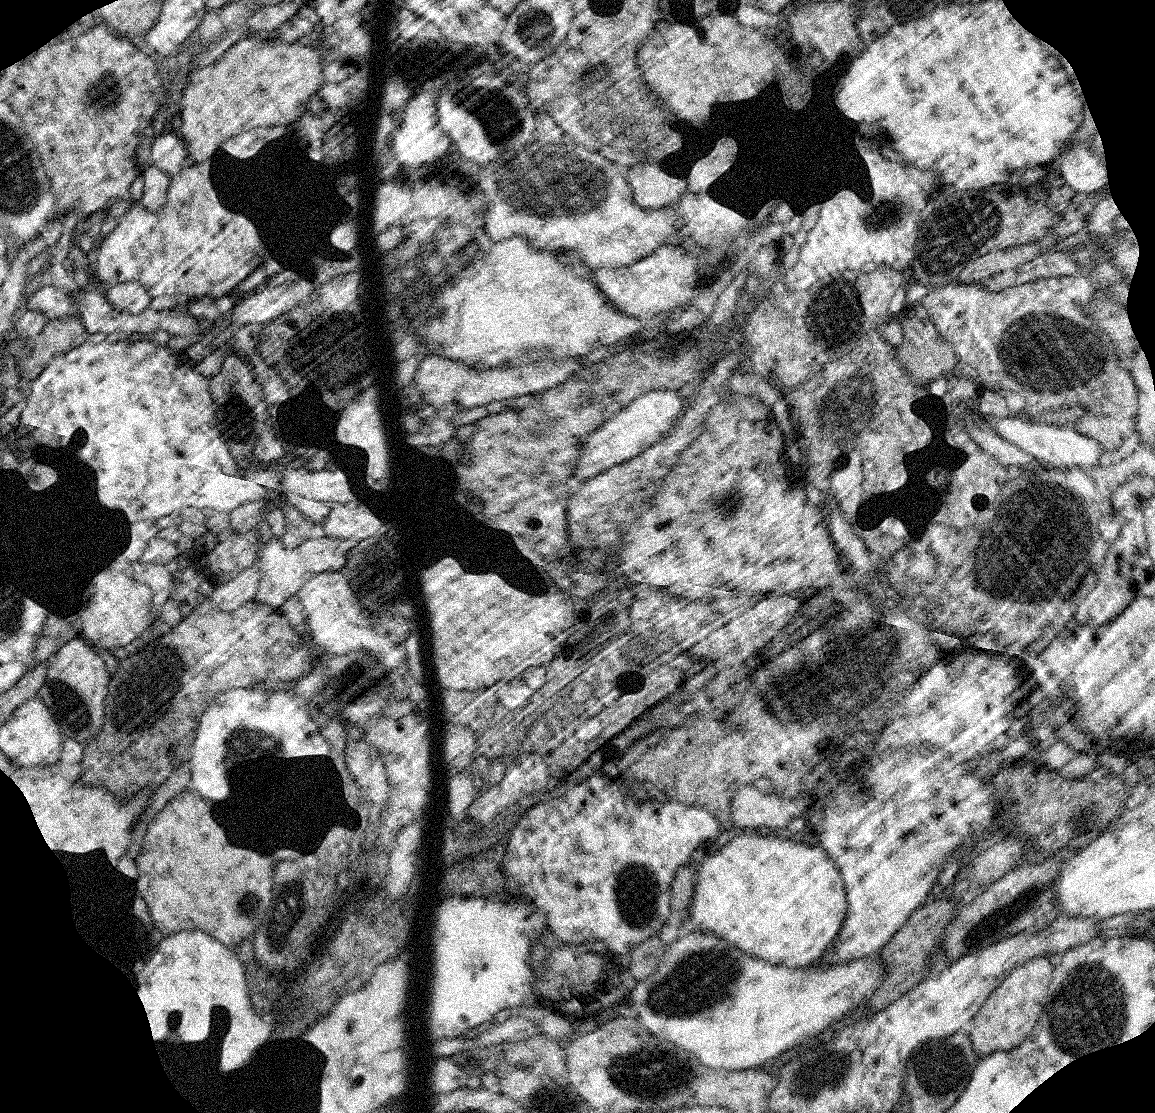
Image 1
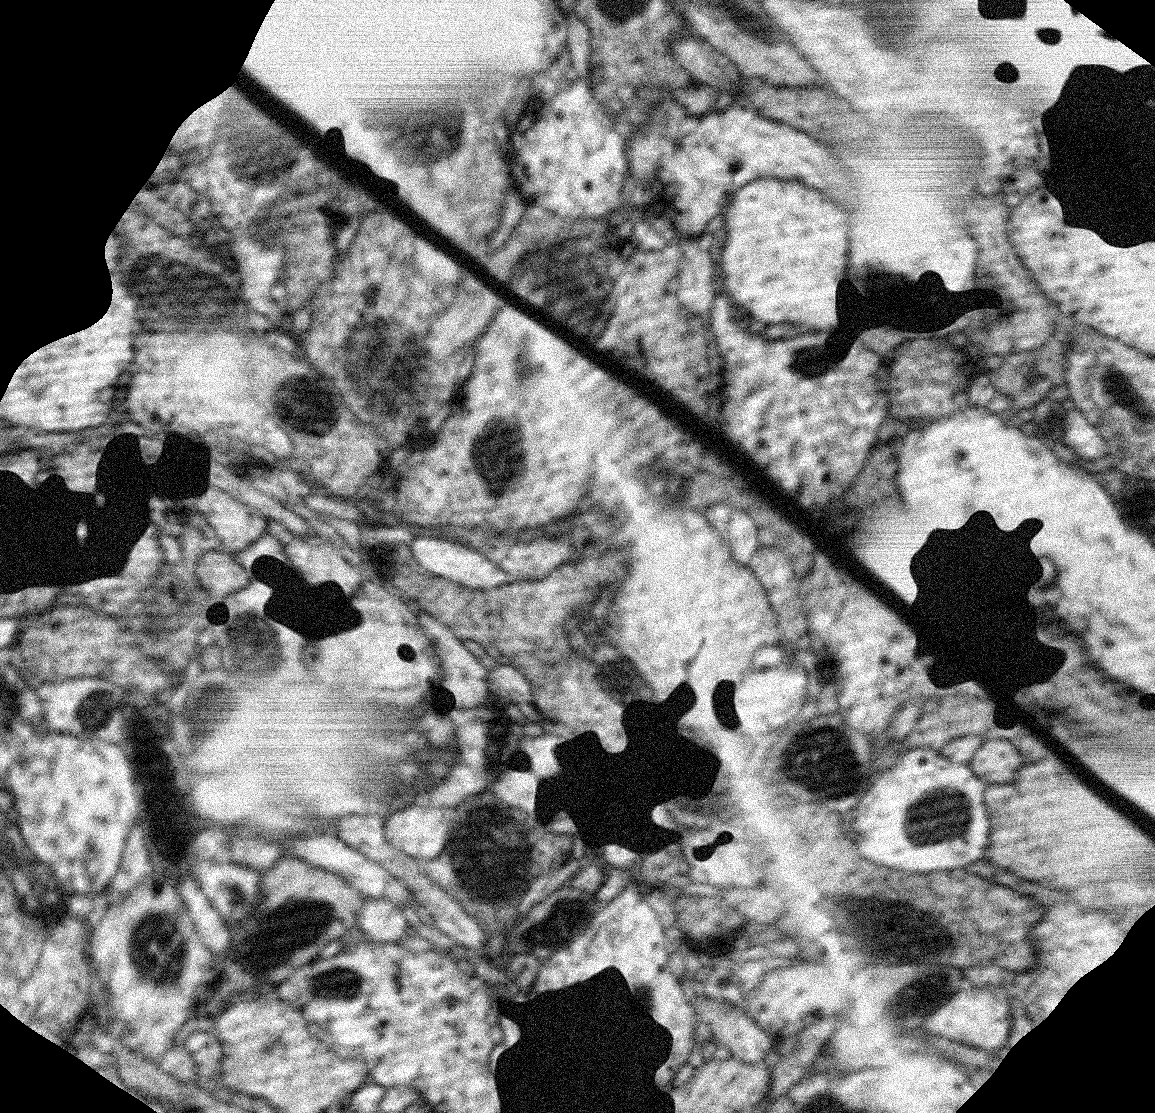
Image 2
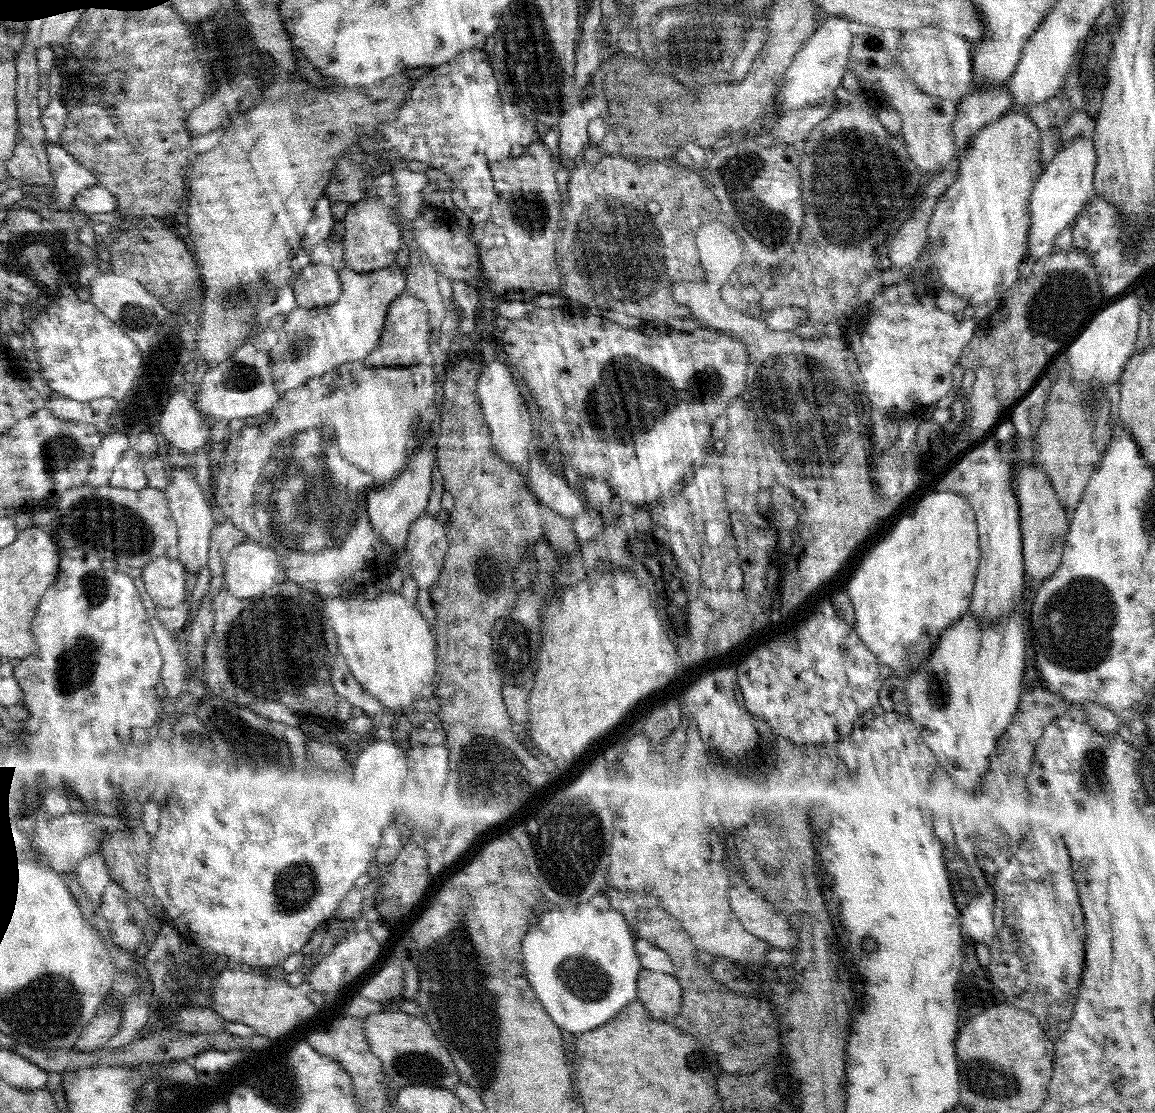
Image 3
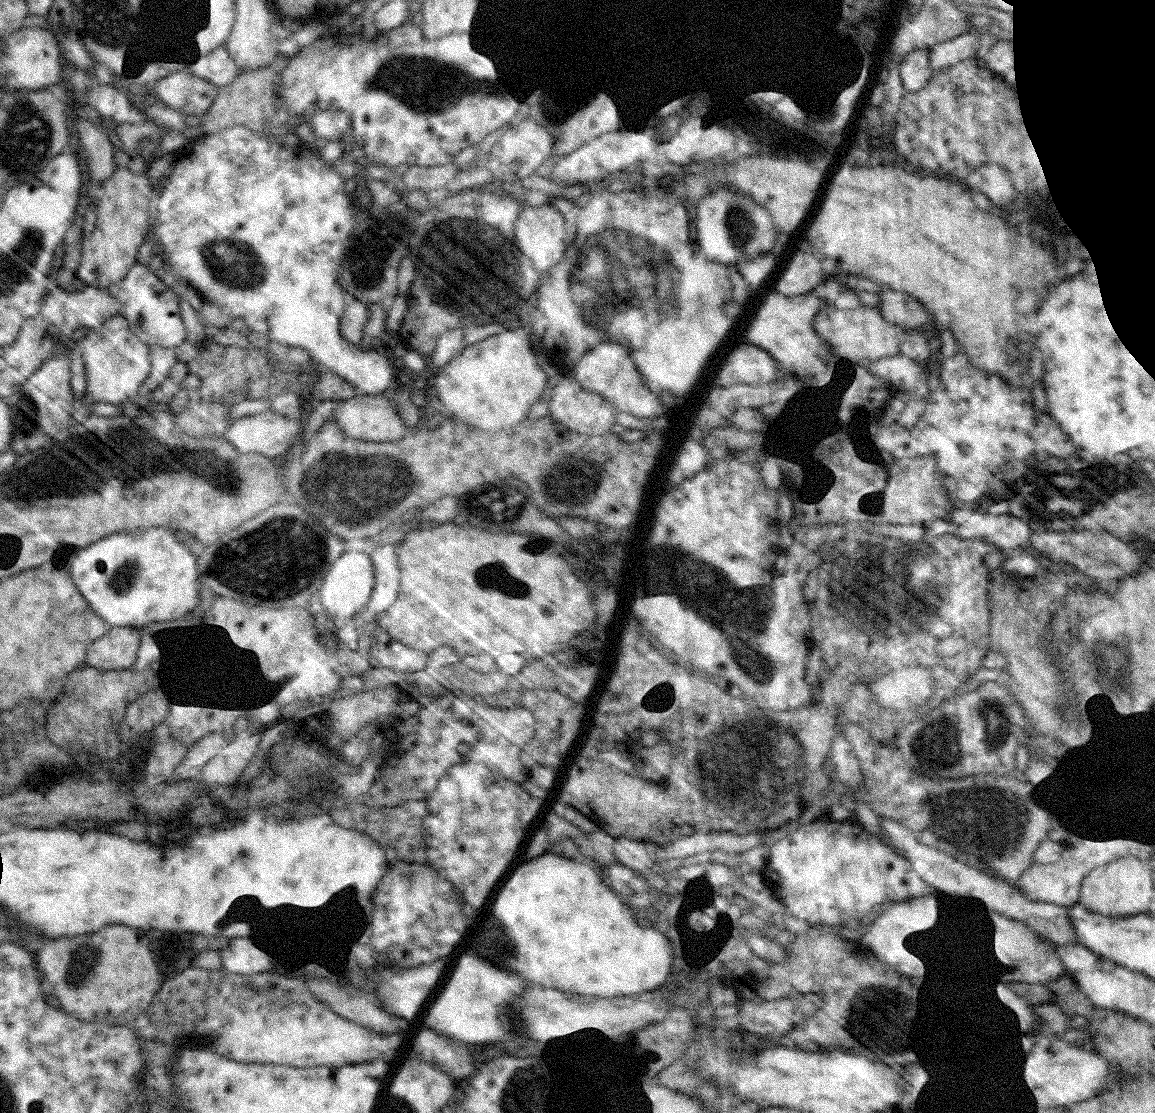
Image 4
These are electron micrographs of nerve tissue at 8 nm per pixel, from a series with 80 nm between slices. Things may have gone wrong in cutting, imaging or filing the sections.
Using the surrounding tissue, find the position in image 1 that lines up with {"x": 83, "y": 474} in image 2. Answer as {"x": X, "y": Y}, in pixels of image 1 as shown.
{"x": 791, "y": 79}

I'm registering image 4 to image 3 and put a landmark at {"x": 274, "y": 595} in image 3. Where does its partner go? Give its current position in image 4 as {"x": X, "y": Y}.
{"x": 522, "y": 263}

